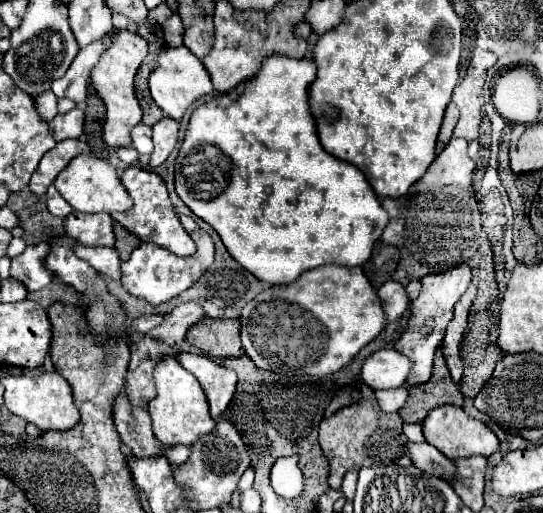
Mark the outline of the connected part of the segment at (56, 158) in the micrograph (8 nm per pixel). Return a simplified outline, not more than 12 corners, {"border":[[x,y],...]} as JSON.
{"border":[[62,140],[42,156],[28,184],[46,194],[58,172],[88,150],[80,140]]}

